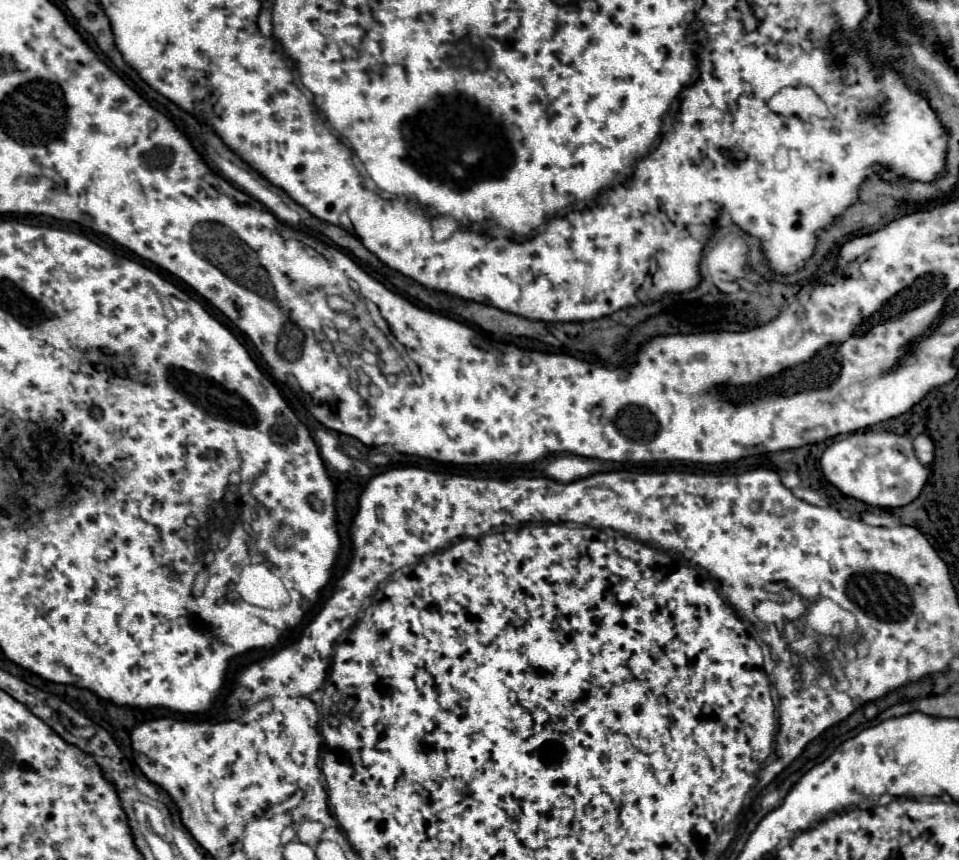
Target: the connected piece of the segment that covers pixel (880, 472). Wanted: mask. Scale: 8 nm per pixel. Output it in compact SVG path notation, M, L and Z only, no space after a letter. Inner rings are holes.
M859 430L843 439L834 440L824 450L820 458L820 468L826 480L846 496L862 500L870 506L900 508L918 498L922 486L928 480L930 470L926 468L932 466L932 460L934 460L934 442L928 434L918 434L914 438L912 448L912 440L908 436L886 431ZM914 450L920 462L916 460Z

